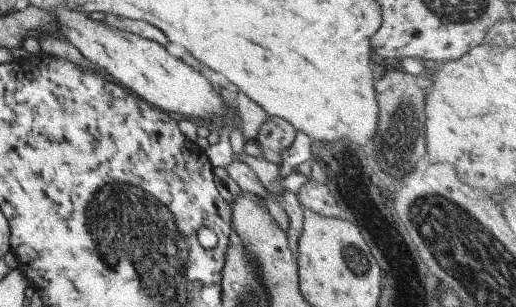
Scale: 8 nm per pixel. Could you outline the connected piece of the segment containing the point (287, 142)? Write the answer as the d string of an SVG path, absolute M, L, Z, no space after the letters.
M270 116L268 122L259 128L256 137L256 141L262 146L261 158L276 164L280 169L282 152L293 144L297 132L289 122Z

